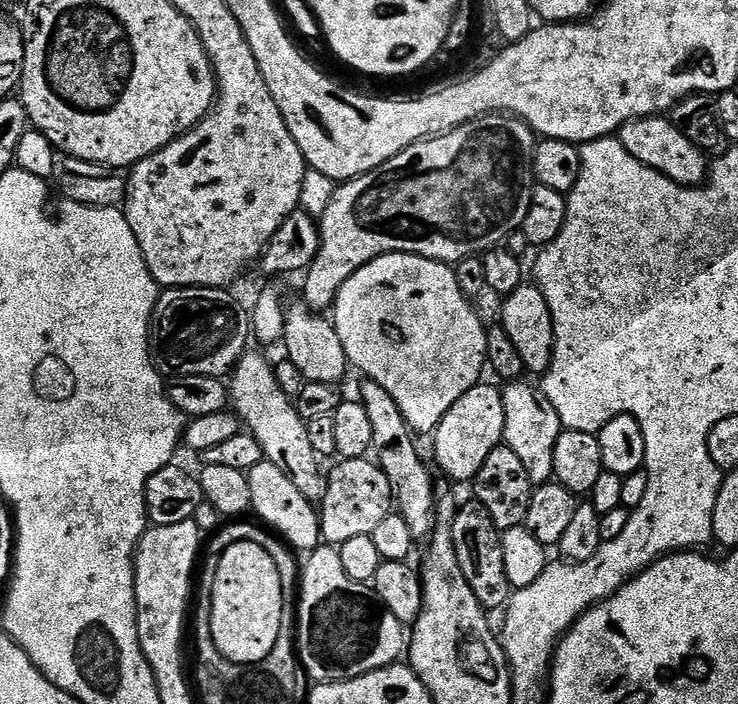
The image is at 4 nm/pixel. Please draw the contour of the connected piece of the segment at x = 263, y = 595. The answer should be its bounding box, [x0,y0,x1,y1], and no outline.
[206,540,286,664]

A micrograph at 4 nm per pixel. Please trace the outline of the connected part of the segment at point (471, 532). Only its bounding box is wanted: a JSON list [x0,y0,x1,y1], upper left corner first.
[450,502,510,610]

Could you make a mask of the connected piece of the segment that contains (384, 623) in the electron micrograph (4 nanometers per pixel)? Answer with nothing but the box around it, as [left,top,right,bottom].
[294,546,406,682]

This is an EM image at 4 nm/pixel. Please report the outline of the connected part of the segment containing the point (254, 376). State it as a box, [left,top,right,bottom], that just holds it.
[230,351,326,501]

